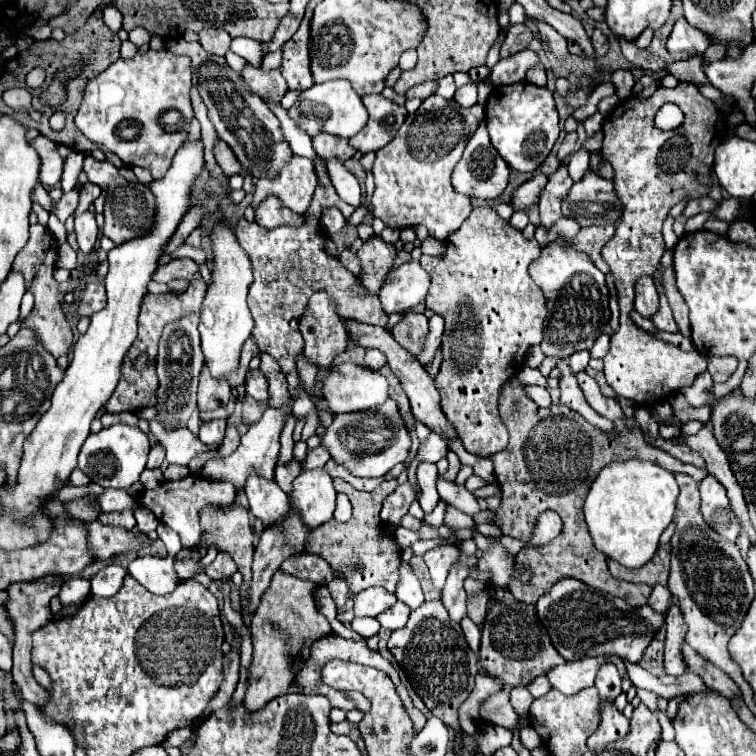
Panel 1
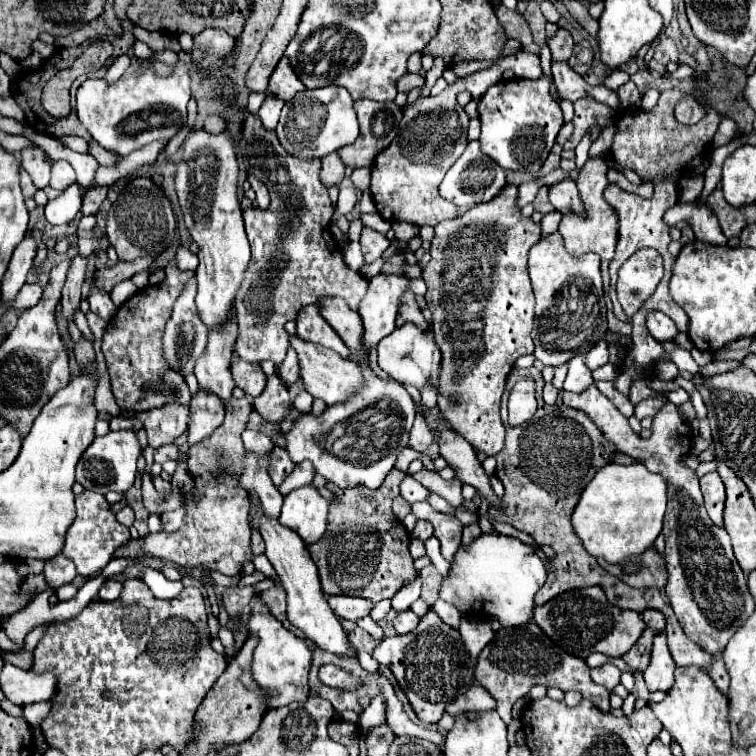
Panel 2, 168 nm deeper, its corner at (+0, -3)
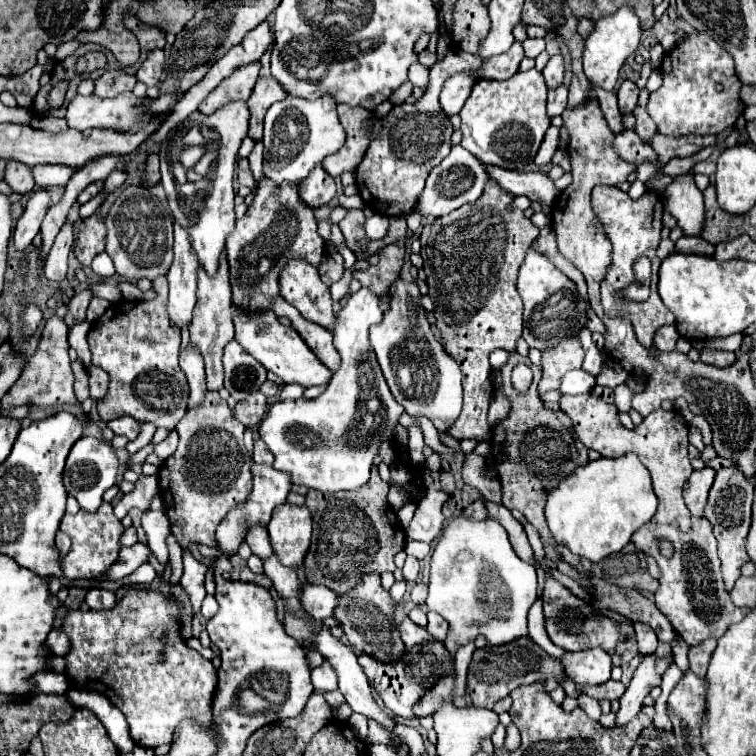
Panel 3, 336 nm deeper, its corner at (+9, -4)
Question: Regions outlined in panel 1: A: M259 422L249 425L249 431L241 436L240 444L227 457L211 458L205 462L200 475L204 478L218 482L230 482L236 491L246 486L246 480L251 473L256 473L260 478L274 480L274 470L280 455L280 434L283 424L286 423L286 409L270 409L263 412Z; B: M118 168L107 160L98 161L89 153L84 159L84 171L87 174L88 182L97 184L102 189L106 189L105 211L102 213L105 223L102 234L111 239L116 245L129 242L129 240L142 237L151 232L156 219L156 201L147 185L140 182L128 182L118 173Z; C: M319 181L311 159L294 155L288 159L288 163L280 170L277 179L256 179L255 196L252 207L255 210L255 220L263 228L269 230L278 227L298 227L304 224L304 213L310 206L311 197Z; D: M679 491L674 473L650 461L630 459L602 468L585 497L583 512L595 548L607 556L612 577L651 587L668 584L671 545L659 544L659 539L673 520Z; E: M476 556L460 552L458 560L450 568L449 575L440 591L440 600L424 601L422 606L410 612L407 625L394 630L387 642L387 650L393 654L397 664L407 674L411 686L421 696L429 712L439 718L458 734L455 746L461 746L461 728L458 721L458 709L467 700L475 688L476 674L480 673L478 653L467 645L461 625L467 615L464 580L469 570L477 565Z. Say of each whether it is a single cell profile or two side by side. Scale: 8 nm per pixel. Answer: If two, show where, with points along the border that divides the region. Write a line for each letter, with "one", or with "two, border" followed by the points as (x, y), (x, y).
A: one
B: one
C: two, border (253, 208), (267, 196), (274, 194), (288, 208), (302, 216)
D: two, border (660, 544), (650, 559), (641, 567), (625, 567), (613, 559), (607, 559)
E: two, border (440, 600), (447, 615), (459, 623)

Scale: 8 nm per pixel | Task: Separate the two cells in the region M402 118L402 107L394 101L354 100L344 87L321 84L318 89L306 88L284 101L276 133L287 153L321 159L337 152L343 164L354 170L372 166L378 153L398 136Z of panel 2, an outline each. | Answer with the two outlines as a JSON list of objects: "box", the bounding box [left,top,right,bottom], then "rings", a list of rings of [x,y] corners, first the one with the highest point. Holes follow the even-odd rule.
[{"box":[276,85,359,159],"rings":[[[319,85],[318,89],[305,89],[284,101],[276,127],[279,141],[287,153],[303,159],[321,159],[352,145],[359,137],[359,122],[354,111],[354,99],[347,89],[338,85]]]},{"box":[337,99,403,169],"rings":[[[371,99],[354,100],[354,111],[359,122],[359,137],[352,145],[346,145],[337,151],[343,164],[352,169],[371,167],[378,153],[387,149],[388,145],[398,136],[401,128],[403,111],[394,101],[374,101]]]}]

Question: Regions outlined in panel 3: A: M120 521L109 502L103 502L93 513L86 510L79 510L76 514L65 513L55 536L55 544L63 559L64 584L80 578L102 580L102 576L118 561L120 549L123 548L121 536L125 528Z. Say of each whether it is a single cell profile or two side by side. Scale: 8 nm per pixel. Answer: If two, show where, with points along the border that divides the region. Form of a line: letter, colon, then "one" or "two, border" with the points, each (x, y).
A: two, border (59, 529), (70, 539), (69, 550), (62, 558)

